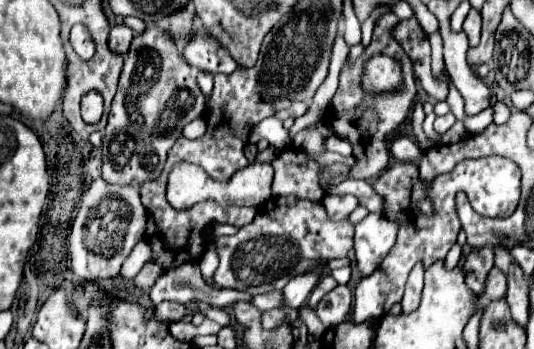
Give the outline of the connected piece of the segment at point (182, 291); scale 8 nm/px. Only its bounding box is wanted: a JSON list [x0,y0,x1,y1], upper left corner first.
[149,261,253,309]

